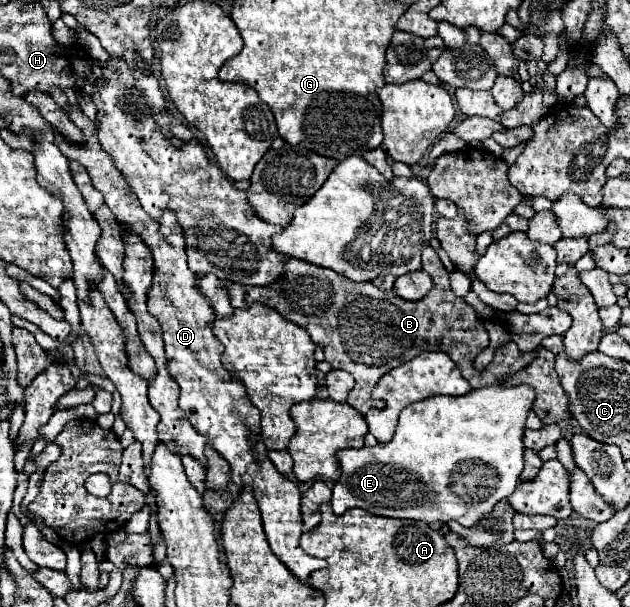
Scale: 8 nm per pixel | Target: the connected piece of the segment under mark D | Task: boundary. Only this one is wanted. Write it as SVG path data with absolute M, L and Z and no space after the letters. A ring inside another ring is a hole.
M74 104L68 106L68 116L82 130L86 142L82 142L82 146L70 146L70 142L62 142L62 138L58 138L58 130L54 130L54 140L58 142L58 148L64 156L80 162L88 170L92 184L104 194L106 206L114 212L116 220L120 222L124 236L140 236L140 240L152 252L154 278L148 290L148 312L162 326L168 370L172 378L180 384L182 410L186 412L192 426L210 442L210 446L214 446L214 450L218 450L218 454L222 454L228 460L232 468L232 482L238 486L250 486L254 490L262 512L264 532L272 552L290 568L290 572L298 580L306 582L310 572L326 568L326 562L306 554L300 548L298 540L302 536L304 526L300 512L300 490L292 480L284 478L270 462L266 446L260 440L260 412L248 400L244 384L240 380L234 380L220 362L224 346L212 332L212 322L216 316L210 302L196 288L198 278L188 268L186 242L182 228L174 218L174 212L164 210L160 218L150 218L146 210L142 210L134 190L130 190L130 184L126 184L126 178L118 174L118 168L114 166L110 154L102 150L96 138L94 122L80 110L80 106Z

